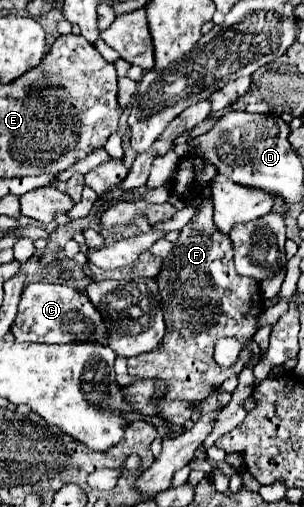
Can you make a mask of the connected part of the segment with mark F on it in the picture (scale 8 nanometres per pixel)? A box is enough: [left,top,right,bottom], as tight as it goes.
[128,201,264,425]

